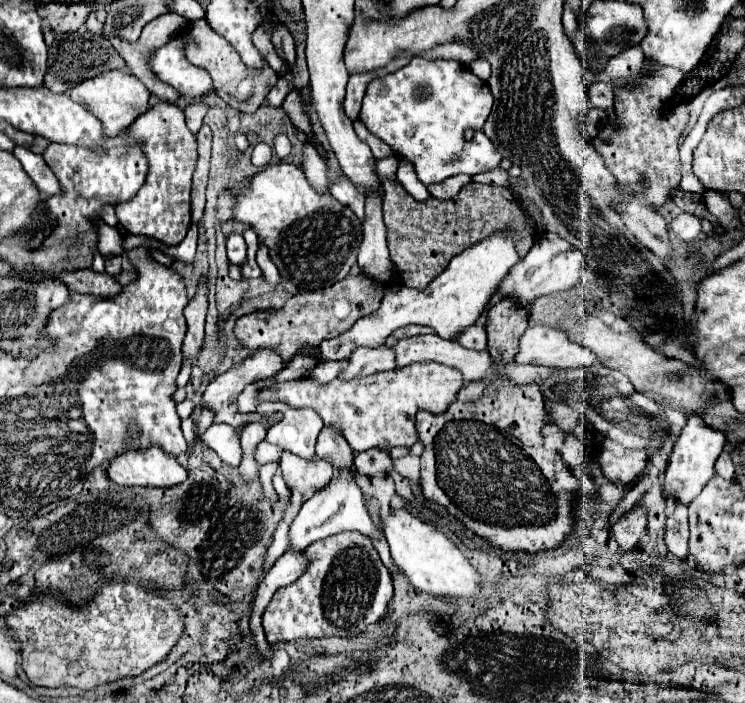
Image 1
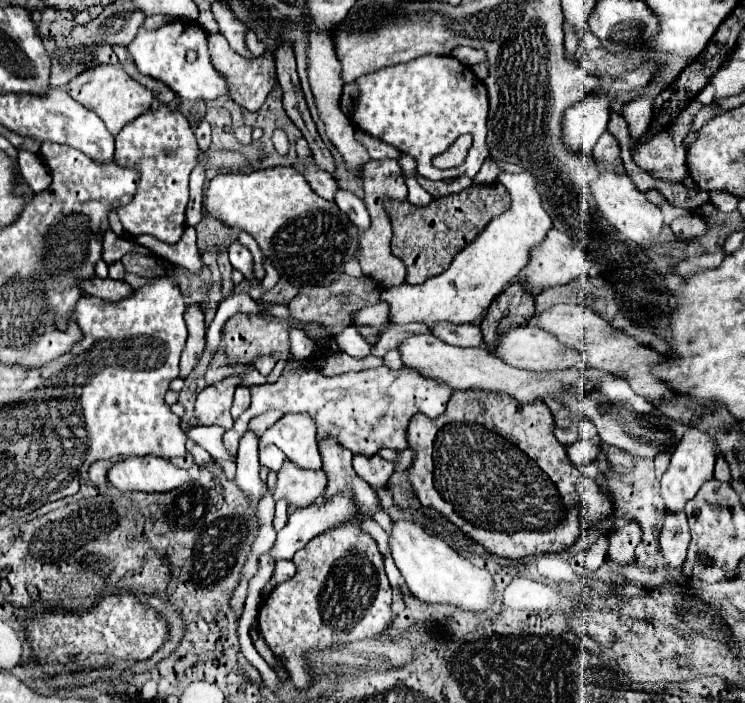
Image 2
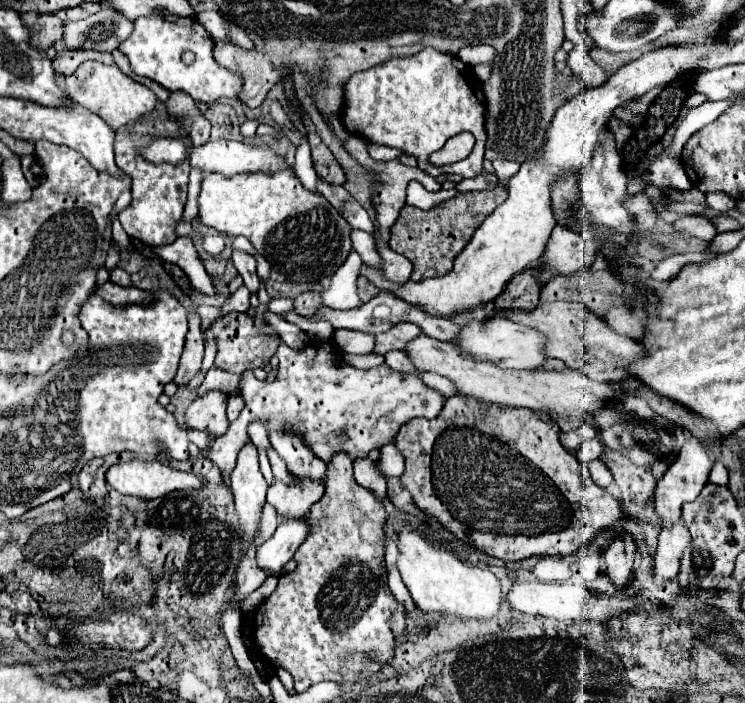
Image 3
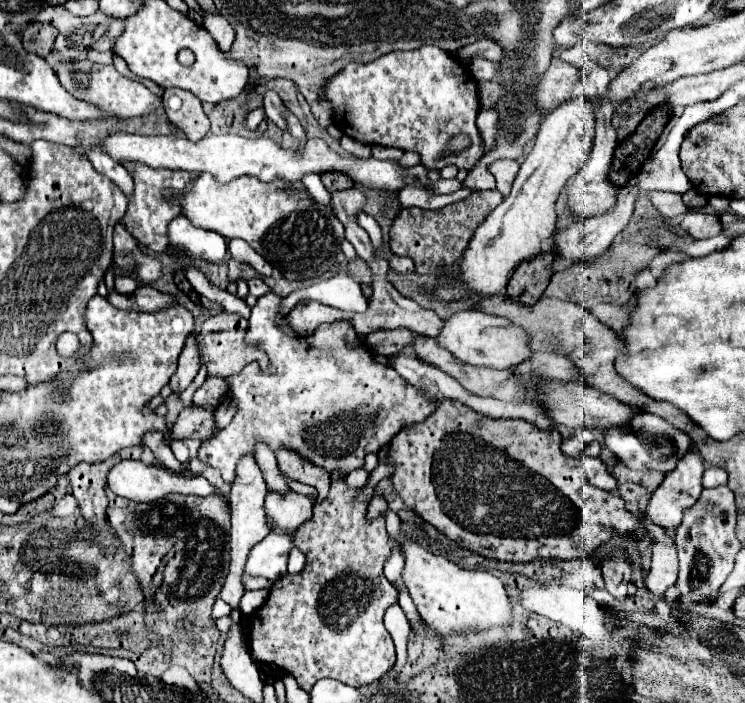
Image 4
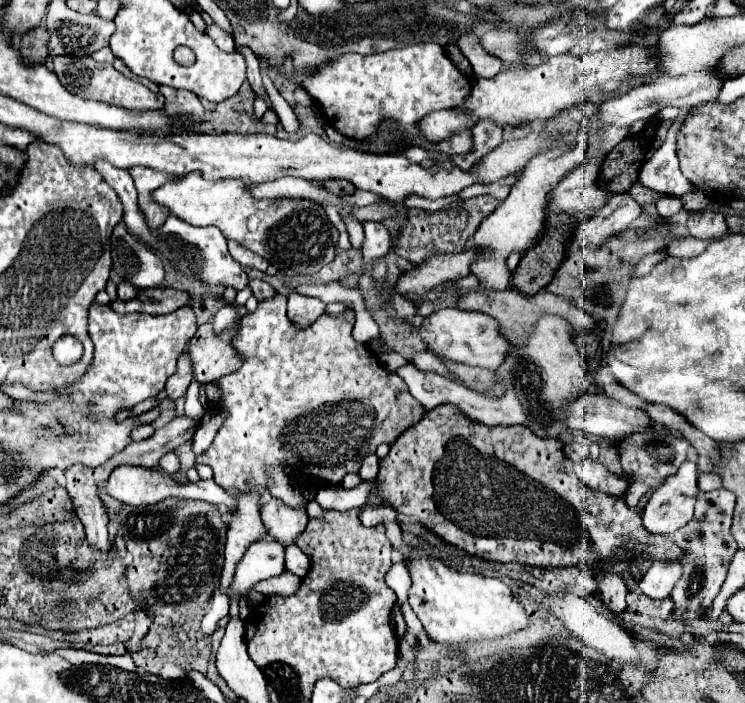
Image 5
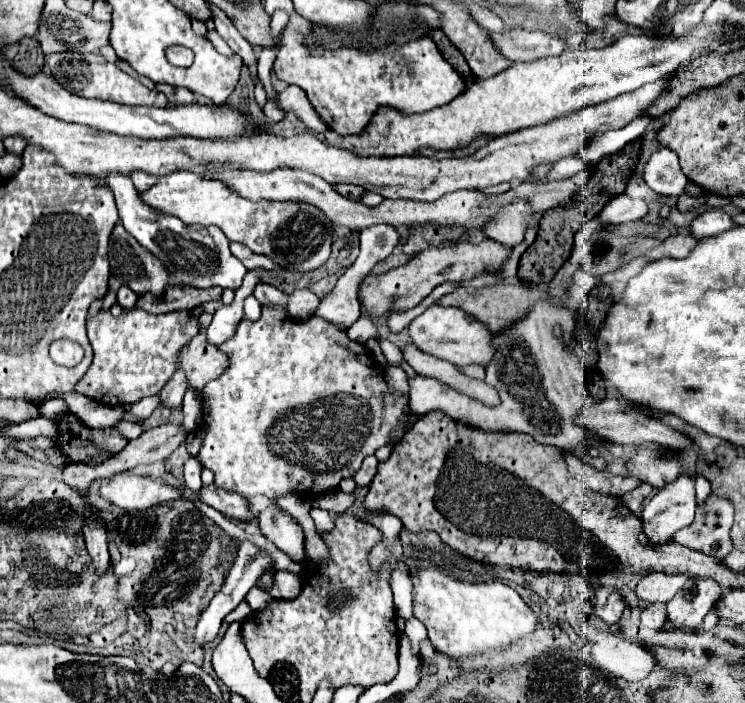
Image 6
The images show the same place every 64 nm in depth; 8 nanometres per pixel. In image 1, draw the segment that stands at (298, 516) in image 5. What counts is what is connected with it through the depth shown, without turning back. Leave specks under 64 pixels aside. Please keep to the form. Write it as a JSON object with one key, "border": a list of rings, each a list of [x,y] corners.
{"border":[[[284,452],[280,468],[288,490],[304,500],[320,492],[320,488],[326,488],[326,484],[332,480],[332,464],[320,458],[316,462],[306,462],[290,452]]]}

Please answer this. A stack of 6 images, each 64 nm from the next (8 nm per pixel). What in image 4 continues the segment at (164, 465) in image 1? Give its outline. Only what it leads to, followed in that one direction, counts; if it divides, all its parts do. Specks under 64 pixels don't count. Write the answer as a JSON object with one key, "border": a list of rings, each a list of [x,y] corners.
{"border":[[[122,460],[108,472],[108,488],[126,500],[132,502],[156,502],[168,494],[182,494],[182,496],[214,496],[220,494],[206,478],[202,476],[184,476],[184,474],[172,474],[170,470],[156,466],[156,464],[144,464],[136,460]]]}

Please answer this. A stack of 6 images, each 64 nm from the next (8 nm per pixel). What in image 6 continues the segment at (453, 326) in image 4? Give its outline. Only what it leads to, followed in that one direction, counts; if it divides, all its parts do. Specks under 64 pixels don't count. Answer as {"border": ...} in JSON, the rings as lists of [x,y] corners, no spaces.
{"border":[[[430,306],[426,308],[420,316],[416,316],[410,326],[408,326],[410,338],[414,342],[414,346],[426,354],[432,354],[440,360],[452,362],[454,366],[462,368],[468,364],[482,364],[486,366],[494,354],[494,348],[490,346],[490,338],[492,332],[480,324],[478,320],[474,320],[472,316],[464,314],[460,308],[456,306]]]}

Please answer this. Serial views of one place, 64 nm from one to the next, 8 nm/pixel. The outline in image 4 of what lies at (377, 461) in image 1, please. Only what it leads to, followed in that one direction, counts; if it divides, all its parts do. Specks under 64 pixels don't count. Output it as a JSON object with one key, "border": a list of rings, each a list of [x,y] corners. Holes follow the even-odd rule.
{"border":[[[358,468],[356,472],[350,472],[350,474],[345,477],[345,480],[350,487],[363,487],[364,484],[366,484],[366,480],[368,480],[368,472],[366,472],[364,468]],[[374,496],[372,502],[369,503],[367,519],[374,520],[374,518],[378,518],[378,516],[382,516],[382,514],[388,514],[388,510],[390,510],[390,508],[386,500],[380,498],[380,496]]]}

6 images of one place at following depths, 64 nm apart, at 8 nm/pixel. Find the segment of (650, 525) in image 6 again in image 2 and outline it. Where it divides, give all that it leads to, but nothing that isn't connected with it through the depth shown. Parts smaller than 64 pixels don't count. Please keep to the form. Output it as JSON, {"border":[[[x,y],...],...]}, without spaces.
{"border":[[[688,428],[688,432],[684,434],[684,438],[680,440],[680,444],[676,446],[676,450],[672,454],[666,474],[660,480],[660,496],[662,496],[664,510],[682,512],[684,504],[698,494],[698,490],[704,482],[708,482],[712,478],[714,460],[716,460],[716,448],[714,448],[712,436],[708,436],[696,428]]]}

